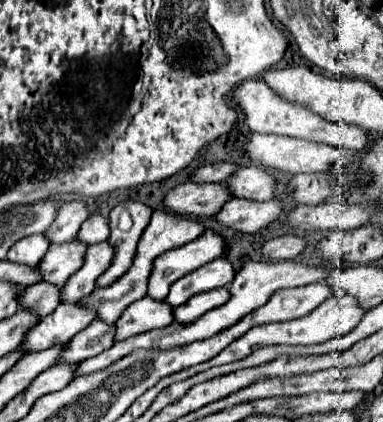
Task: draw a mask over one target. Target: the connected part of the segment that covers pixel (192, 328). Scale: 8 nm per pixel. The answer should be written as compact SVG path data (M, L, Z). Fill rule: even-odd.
M281 259L281 261L249 261L235 275L235 279L231 283L231 299L225 305L207 311L205 315L201 315L193 323L181 325L179 321L175 321L175 323L167 325L165 329L153 329L149 333L141 333L141 337L129 337L129 341L115 341L111 349L99 353L97 357L89 357L89 359L81 361L79 369L77 369L77 375L85 375L85 373L91 373L91 371L105 369L107 365L111 365L113 361L125 357L133 349L173 349L173 347L181 347L181 345L187 345L187 343L193 343L193 341L199 341L199 339L213 337L215 333L227 329L229 325L235 325L247 313L251 313L251 311L259 309L261 305L265 305L267 299L275 291L285 289L285 287L301 287L301 285L309 285L309 283L319 283L319 281L325 281L325 277L329 277L329 269L325 269L321 265L307 265L307 263L299 263L299 261L291 261L291 259Z

